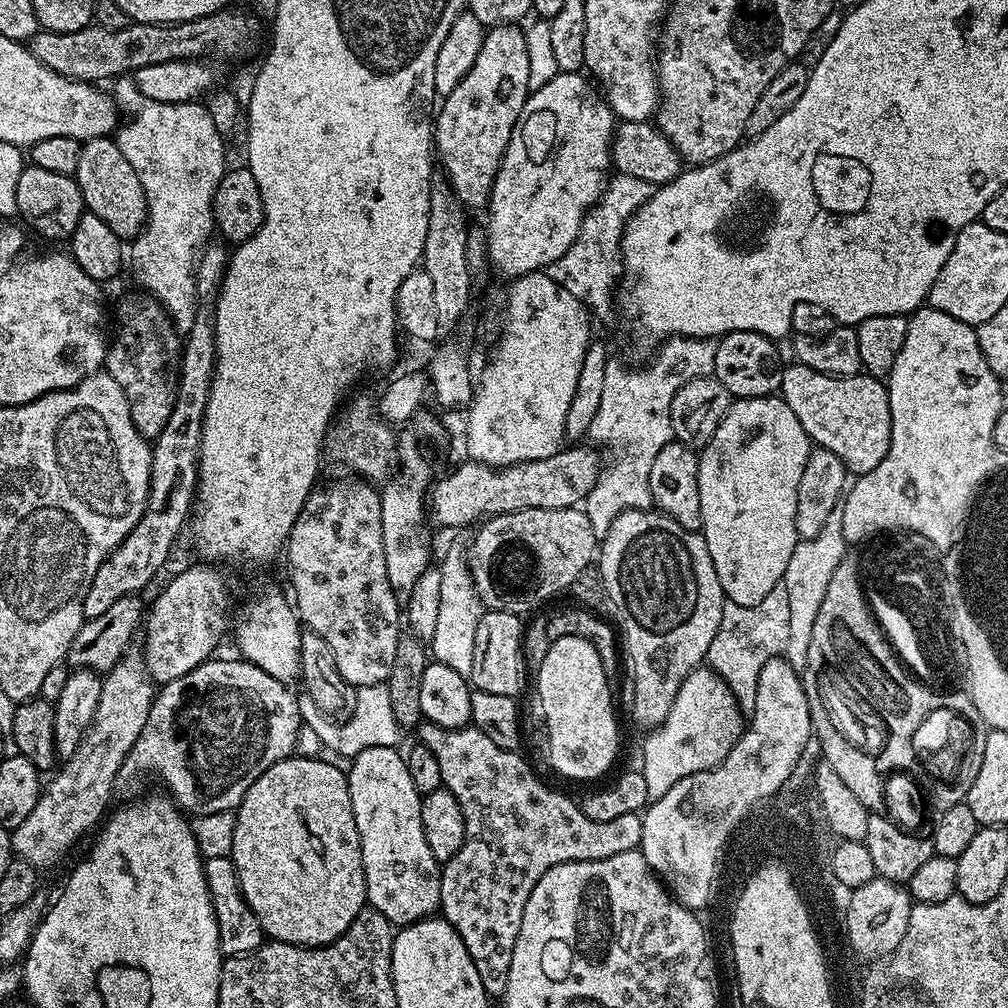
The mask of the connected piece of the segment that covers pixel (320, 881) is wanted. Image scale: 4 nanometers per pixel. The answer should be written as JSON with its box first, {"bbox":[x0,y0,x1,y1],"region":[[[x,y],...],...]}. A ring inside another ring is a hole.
{"bbox":[232,754,366,948],"region":[[[293,754],[286,760],[280,760],[242,798],[239,808],[235,809],[234,815],[236,825],[234,826],[234,846],[232,847],[232,864],[236,868],[236,877],[240,879],[240,889],[258,922],[262,926],[265,937],[269,941],[278,944],[297,944],[303,948],[321,948],[324,944],[329,944],[337,940],[343,932],[354,922],[354,918],[366,907],[366,878],[364,877],[364,867],[362,866],[362,846],[360,845],[360,835],[358,826],[354,822],[354,810],[350,806],[350,790],[348,789],[348,777],[345,769],[339,768],[336,764],[331,764],[328,760],[311,760],[308,756]]]}

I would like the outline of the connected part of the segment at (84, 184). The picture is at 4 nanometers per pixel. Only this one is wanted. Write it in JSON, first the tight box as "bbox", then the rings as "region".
{"bbox":[74,136,148,241],"region":[[[99,136],[93,140],[83,141],[80,145],[78,170],[74,179],[80,188],[85,209],[98,214],[98,218],[102,218],[102,222],[106,222],[106,226],[110,226],[110,230],[114,230],[114,234],[118,234],[121,241],[131,241],[144,229],[144,223],[148,221],[148,199],[142,190],[142,182],[138,182],[138,174],[134,174],[134,166],[126,162],[126,154],[118,150],[115,139]]]}

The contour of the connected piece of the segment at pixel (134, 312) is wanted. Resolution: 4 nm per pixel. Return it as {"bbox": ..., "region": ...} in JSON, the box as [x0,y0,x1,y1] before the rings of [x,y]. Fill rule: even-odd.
{"bbox":[106,295,182,442],"region":[[[151,295],[132,296],[120,304],[120,324],[116,337],[111,337],[106,357],[106,371],[109,376],[122,386],[126,398],[130,402],[130,418],[134,418],[134,426],[142,433],[144,439],[151,442],[158,434],[162,434],[162,426],[170,418],[170,410],[174,410],[174,398],[176,397],[176,381],[168,371],[175,369],[180,362],[180,350],[182,347],[181,333],[177,332],[168,312],[160,304],[159,300]]]}

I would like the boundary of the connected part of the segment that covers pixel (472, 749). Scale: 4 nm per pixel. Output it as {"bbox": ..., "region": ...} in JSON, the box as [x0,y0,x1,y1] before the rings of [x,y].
{"bbox":[419,722,642,998],"region":[[[424,722],[419,725],[419,732],[419,743],[425,744],[434,758],[438,758],[442,785],[454,794],[454,798],[458,798],[458,806],[462,806],[462,818],[466,822],[462,850],[443,865],[440,874],[439,911],[462,938],[489,997],[500,998],[510,982],[510,958],[514,958],[514,946],[518,942],[526,902],[542,874],[572,860],[601,860],[614,854],[637,851],[642,838],[642,819],[637,814],[622,814],[622,818],[614,818],[610,822],[594,822],[586,818],[575,799],[563,796],[558,789],[539,780],[532,773],[531,766],[520,757],[519,751],[500,748],[498,742],[490,742],[490,738],[474,726],[443,728]]]}

